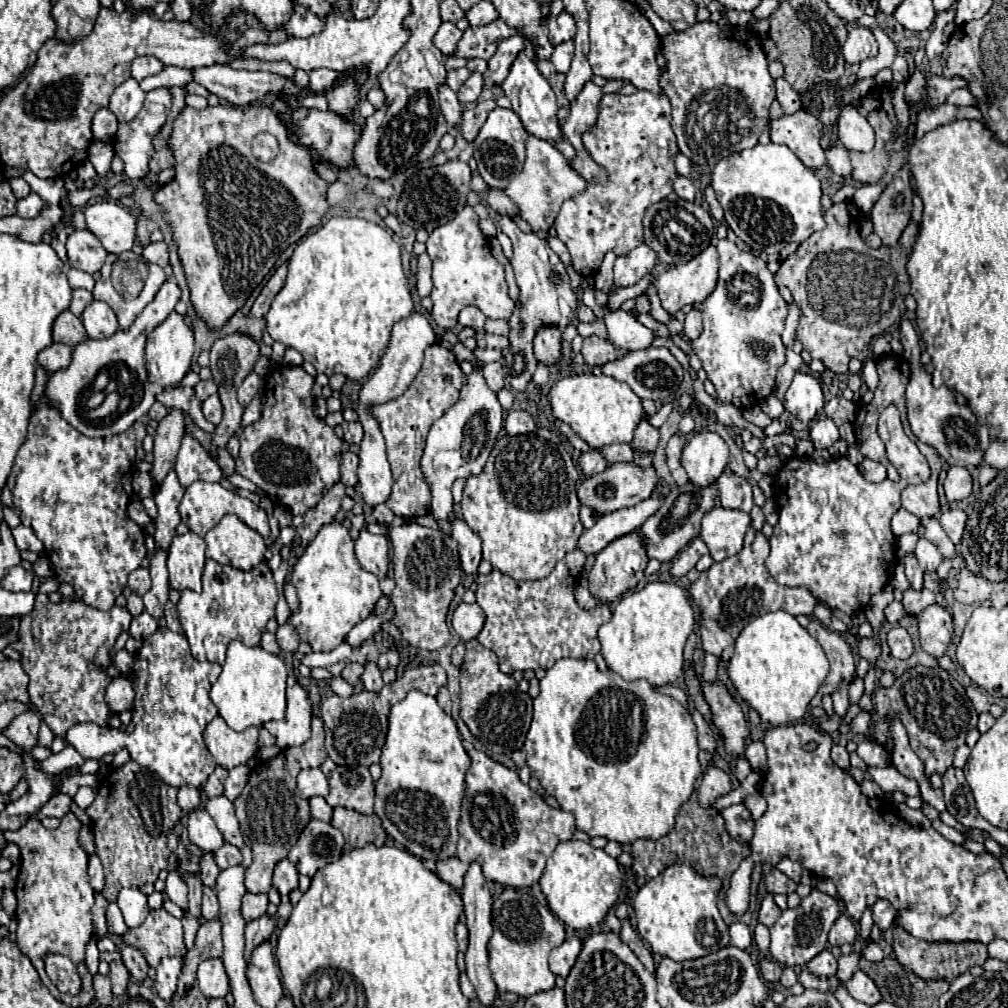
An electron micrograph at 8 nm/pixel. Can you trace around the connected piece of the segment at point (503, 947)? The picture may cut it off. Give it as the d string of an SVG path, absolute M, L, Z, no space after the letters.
M506 888L492 904L494 934L488 942L488 968L492 980L502 992L514 992L524 998L554 988L554 974L548 968L550 950L560 946L566 938L564 924L550 912L548 906L538 904L528 892Z

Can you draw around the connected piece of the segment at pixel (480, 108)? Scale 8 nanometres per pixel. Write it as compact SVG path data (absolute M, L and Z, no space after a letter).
M486 100L486 102L478 102L474 108L468 108L462 112L462 118L460 118L456 128L460 130L460 134L466 142L474 142L482 124L486 122L486 116L492 110L494 110L494 100Z

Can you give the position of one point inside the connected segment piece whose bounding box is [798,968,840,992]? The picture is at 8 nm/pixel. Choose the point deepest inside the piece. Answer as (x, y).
(806, 979)

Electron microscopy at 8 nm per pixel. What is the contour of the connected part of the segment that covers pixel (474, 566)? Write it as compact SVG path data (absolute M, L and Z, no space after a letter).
M464 520L452 522L452 538L458 542L462 570L466 574L476 574L482 560L482 540L466 526Z

